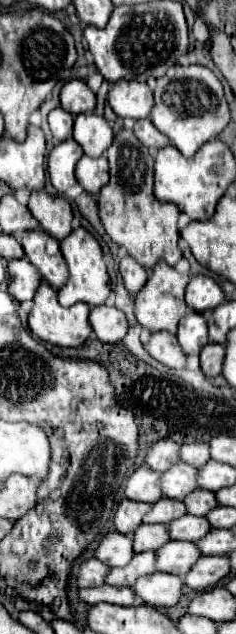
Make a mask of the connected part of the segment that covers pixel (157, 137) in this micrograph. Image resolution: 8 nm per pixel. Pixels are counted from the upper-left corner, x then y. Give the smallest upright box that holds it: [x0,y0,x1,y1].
[133,119,169,151]

